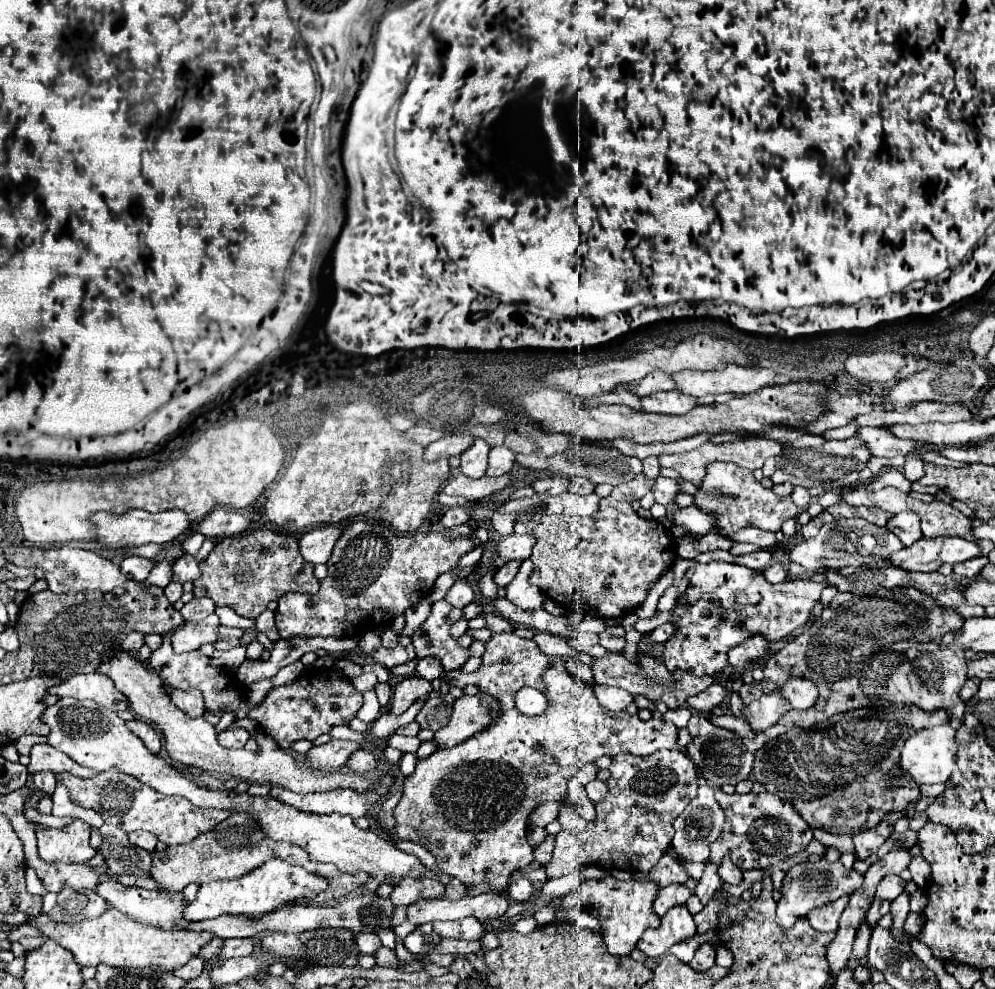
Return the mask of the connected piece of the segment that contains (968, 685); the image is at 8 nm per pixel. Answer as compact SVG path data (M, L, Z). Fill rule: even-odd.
M969 678L967 682L965 682L965 686L963 686L963 690L959 692L959 696L961 696L961 700L971 700L975 694L977 694L977 688L979 688L979 678Z

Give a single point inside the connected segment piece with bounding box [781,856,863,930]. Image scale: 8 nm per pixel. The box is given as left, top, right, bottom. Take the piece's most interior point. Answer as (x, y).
(813, 883)

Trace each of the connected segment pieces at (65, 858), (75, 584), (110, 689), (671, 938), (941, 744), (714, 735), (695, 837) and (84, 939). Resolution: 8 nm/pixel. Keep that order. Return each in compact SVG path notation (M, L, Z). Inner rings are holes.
M73 820L61 830L37 830L37 850L41 860L47 864L69 862L83 864L95 856L95 850L89 846L91 826L83 820Z
M61 546L53 550L43 550L43 560L41 568L45 572L45 580L49 584L49 590L55 594L77 594L85 590L99 590L99 592L111 592L113 588L121 586L123 582L131 580L131 576L123 574L119 570L119 564L101 558L97 552L91 550L81 550L81 548L71 548L71 546Z
M77 674L71 680L53 686L51 692L55 696L71 696L79 700L95 700L97 704L109 708L109 710L127 710L129 702L127 698L113 686L113 680L103 674Z
M675 906L661 918L659 928L649 928L641 936L637 948L649 958L661 958L673 944L695 936L695 932L697 928L689 910L685 906Z
M941 724L941 726L931 726L915 732L913 736L907 738L901 750L899 766L903 776L909 782L915 784L937 784L937 782L947 782L951 772L957 768L957 742L955 742L955 728L951 724Z
M695 714L689 720L687 730L691 734L691 742L687 744L687 754L695 762L699 774L713 788L719 788L723 784L733 784L735 786L737 782L749 778L751 768L753 768L753 754L745 750L745 746L741 742L741 736L737 736L731 730L725 730L725 728L719 728L719 726L711 724L707 718L703 718L699 714Z
M699 786L697 796L687 804L687 808L675 820L675 838L671 842L673 850L687 862L707 862L709 858L709 844L715 842L723 830L723 810L719 808L717 800L713 798L711 786Z
M115 908L105 910L103 916L95 920L83 920L73 926L57 924L49 920L47 914L39 914L37 918L31 920L31 926L39 928L43 936L55 940L57 944L73 952L75 960L81 966L107 964L115 968L155 968L163 972L173 972L183 964L187 964L215 936L213 932L185 932L185 930L165 932L159 928L139 924L129 916L123 916Z

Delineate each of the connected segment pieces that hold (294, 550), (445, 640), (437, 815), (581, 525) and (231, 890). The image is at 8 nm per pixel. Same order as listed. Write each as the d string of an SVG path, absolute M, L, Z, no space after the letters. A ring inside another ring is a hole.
M255 530L245 536L219 540L213 552L199 562L199 568L201 576L193 582L193 594L197 598L209 596L215 606L229 606L239 616L253 620L267 608L271 600L279 600L287 592L319 592L319 580L313 574L313 564L305 562L299 554L297 538L271 530Z
M445 600L435 602L431 606L431 614L411 638L417 658L435 656L441 660L445 672L461 668L469 660L469 650L457 646L457 640L449 636L449 624L445 622L449 612L451 606Z
M507 632L493 634L491 640L485 642L485 654L483 654L483 664L481 664L481 668L479 668L477 672L473 672L473 674L463 674L461 670L459 670L459 672L451 672L451 674L447 674L447 680L449 680L449 684L457 684L457 686L477 684L483 692L489 692L491 696L495 696L495 698L499 700L499 704L501 704L501 714L499 714L499 718L497 718L489 728L485 728L485 730L473 734L469 740L465 740L465 742L461 742L461 744L457 744L457 746L453 746L453 748L437 748L429 758L419 760L415 772L413 772L411 776L407 776L405 782L403 782L403 796L401 796L401 800L399 800L399 804L397 804L395 812L393 812L393 816L395 816L395 822L397 822L397 824L409 824L409 826L413 826L417 832L421 832L421 836L429 842L429 848L427 848L427 850L435 856L435 862L437 862L439 870L445 872L445 874L449 874L449 876L459 878L467 888L471 888L471 886L475 886L475 884L487 884L487 886L491 888L491 892L503 894L503 890L505 890L505 886L507 886L507 880L509 880L511 872L513 872L513 870L519 870L519 868L525 868L527 864L533 862L533 848L527 844L527 838L525 838L525 836L527 836L527 818L529 818L529 814L531 814L533 808L537 808L539 804L543 804L543 802L547 802L547 800L565 800L565 796L567 796L567 778L575 776L577 766L581 766L581 764L585 764L585 762L595 762L597 758L601 758L601 756L605 756L605 754L607 754L607 756L615 756L615 754L619 754L619 752L627 752L627 754L637 754L637 756L649 756L649 754L653 754L655 750L661 750L661 748L677 750L677 726L675 726L673 722L667 722L667 720L663 720L663 718L651 718L649 722L645 722L645 720L641 720L639 716L631 716L631 714L627 714L627 712L621 712L621 714L617 714L617 716L611 718L611 712L605 710L605 708L601 708L599 700L595 698L595 692L593 692L593 686L591 686L591 684L581 682L579 678L575 678L575 676L565 668L565 664L563 664L561 658L541 654L539 648L537 648L537 644L535 644L533 640L523 640L523 638L519 638L515 632L509 632L509 634L507 634ZM521 686L533 686L533 688L537 688L537 690L541 690L541 692L545 694L545 698L547 698L547 710L545 710L541 716L525 716L525 714L521 714L521 712L515 708L513 698L515 698L515 692L517 692Z
M637 474L633 480L617 484L609 496L601 498L599 510L593 516L590 515L595 500L591 500L591 494L579 498L563 496L563 506L569 504L567 510L573 514L545 516L539 522L517 522L515 532L527 532L537 538L531 554L533 572L529 582L570 611L597 616L599 611L604 618L621 618L635 612L651 586L675 564L677 556L671 530L659 520L641 518L629 502L641 500L653 488L653 482L655 478ZM572 515L587 518L571 518Z
M271 858L241 878L201 884L197 898L185 910L185 920L201 922L207 918L217 918L221 914L245 914L251 918L259 918L295 900L311 900L319 892L323 892L327 886L329 886L327 878L315 872L307 872L303 866L289 864L281 858Z

